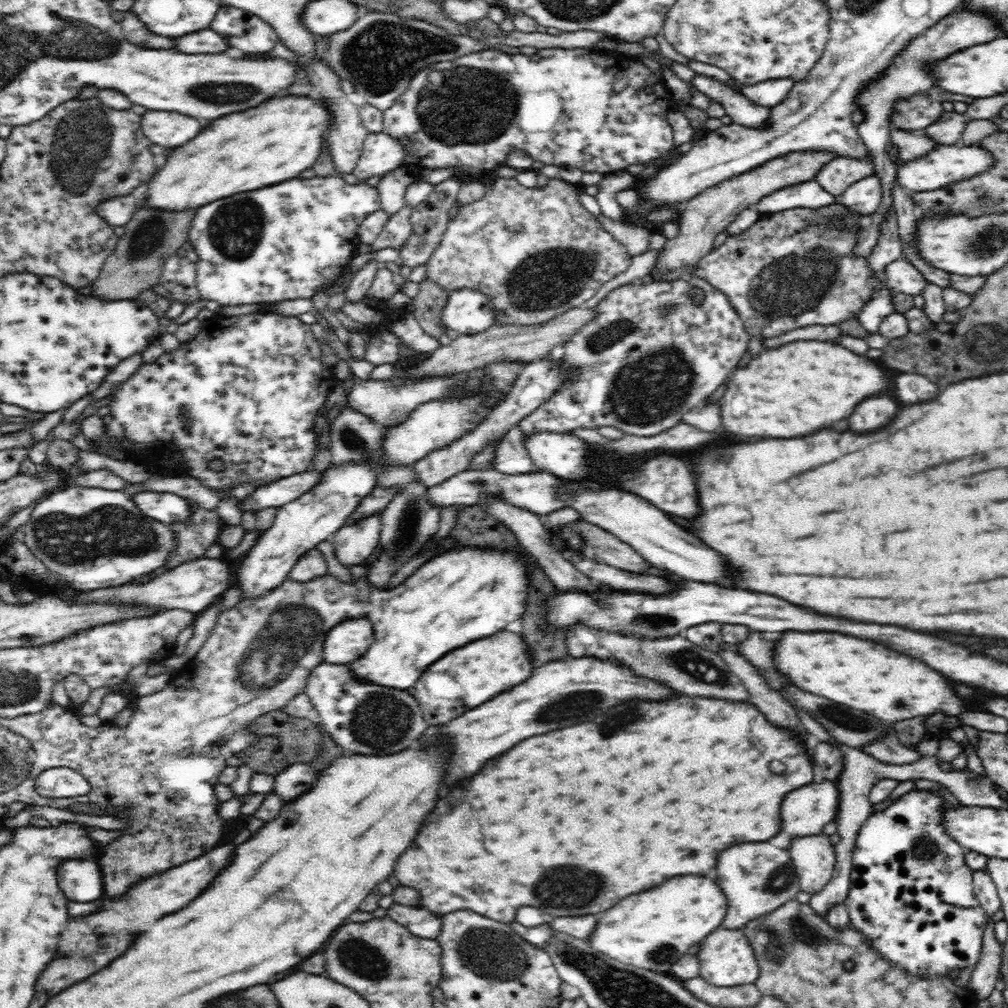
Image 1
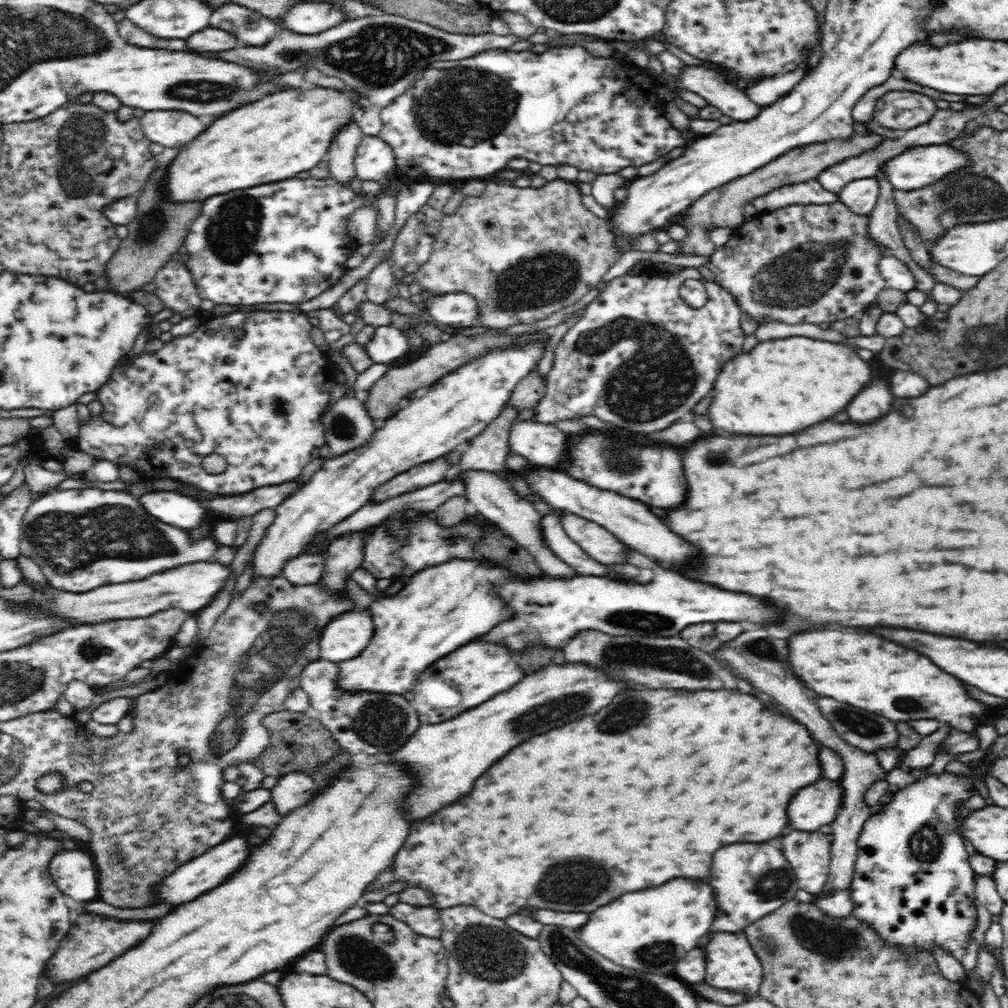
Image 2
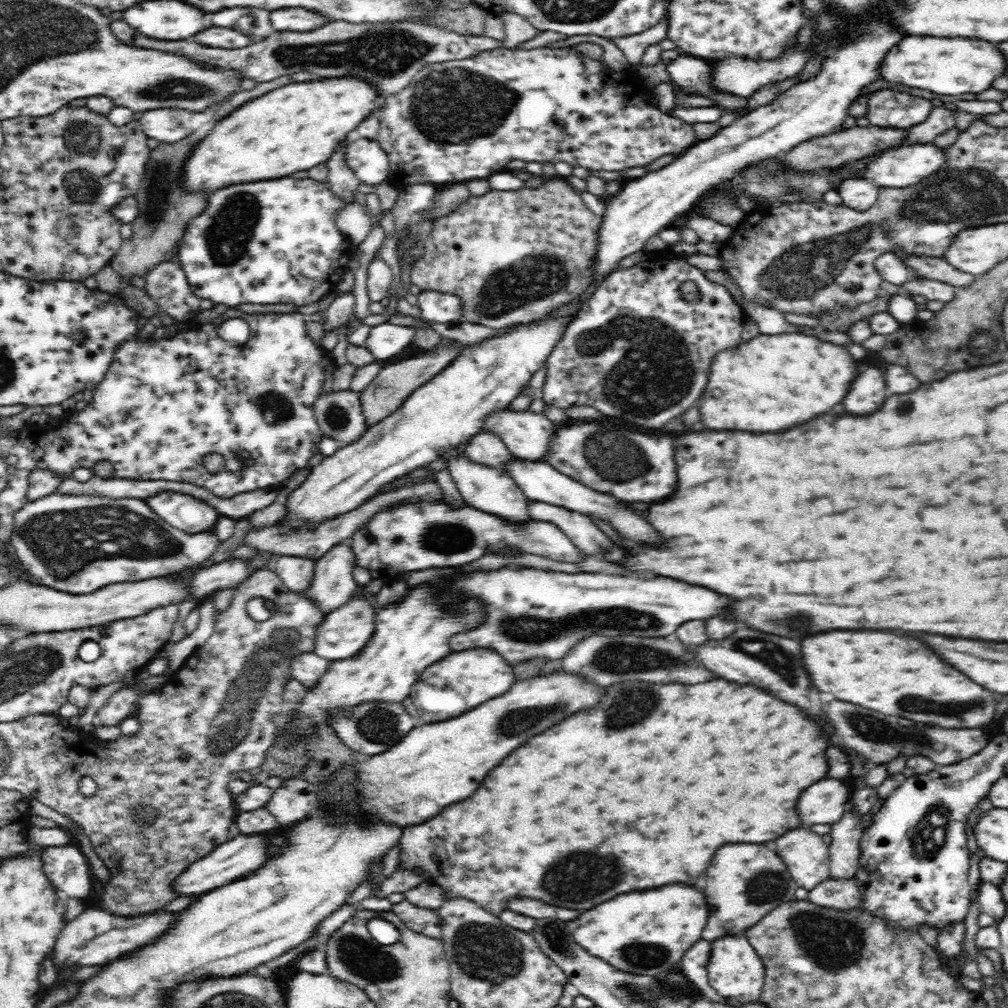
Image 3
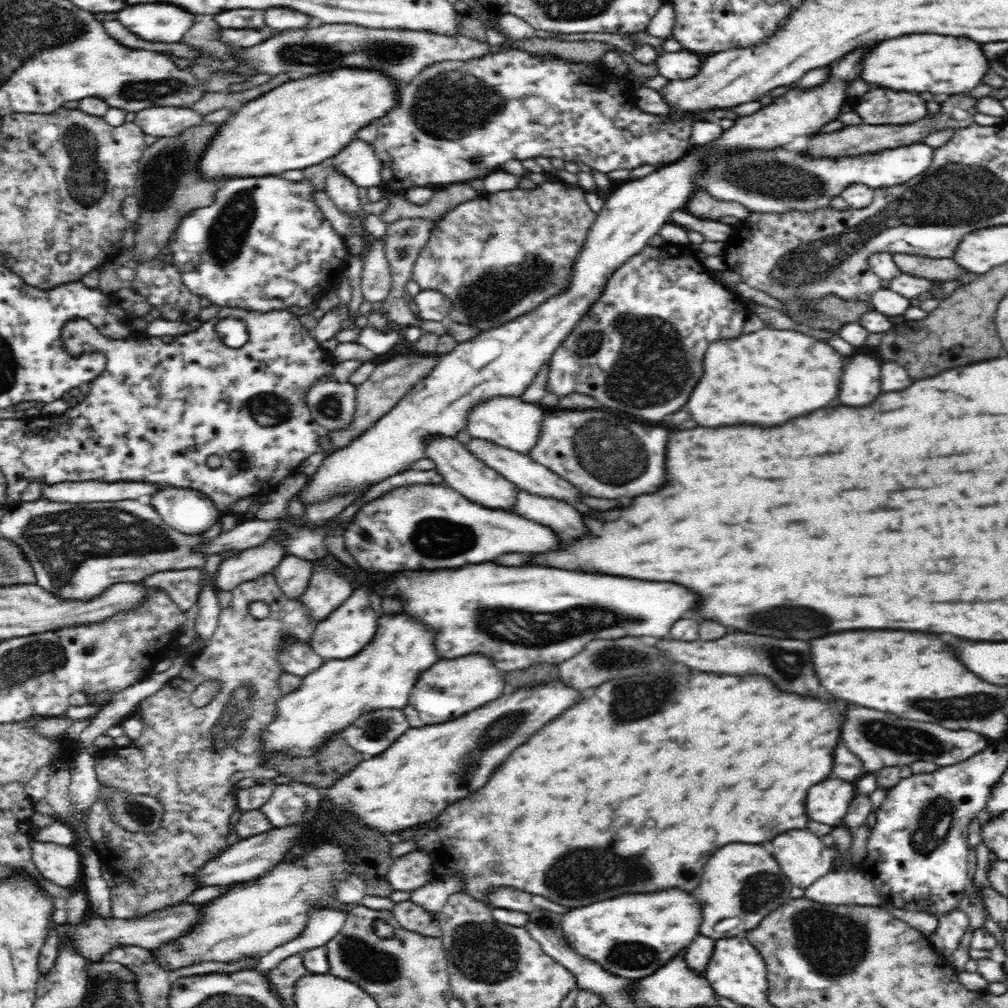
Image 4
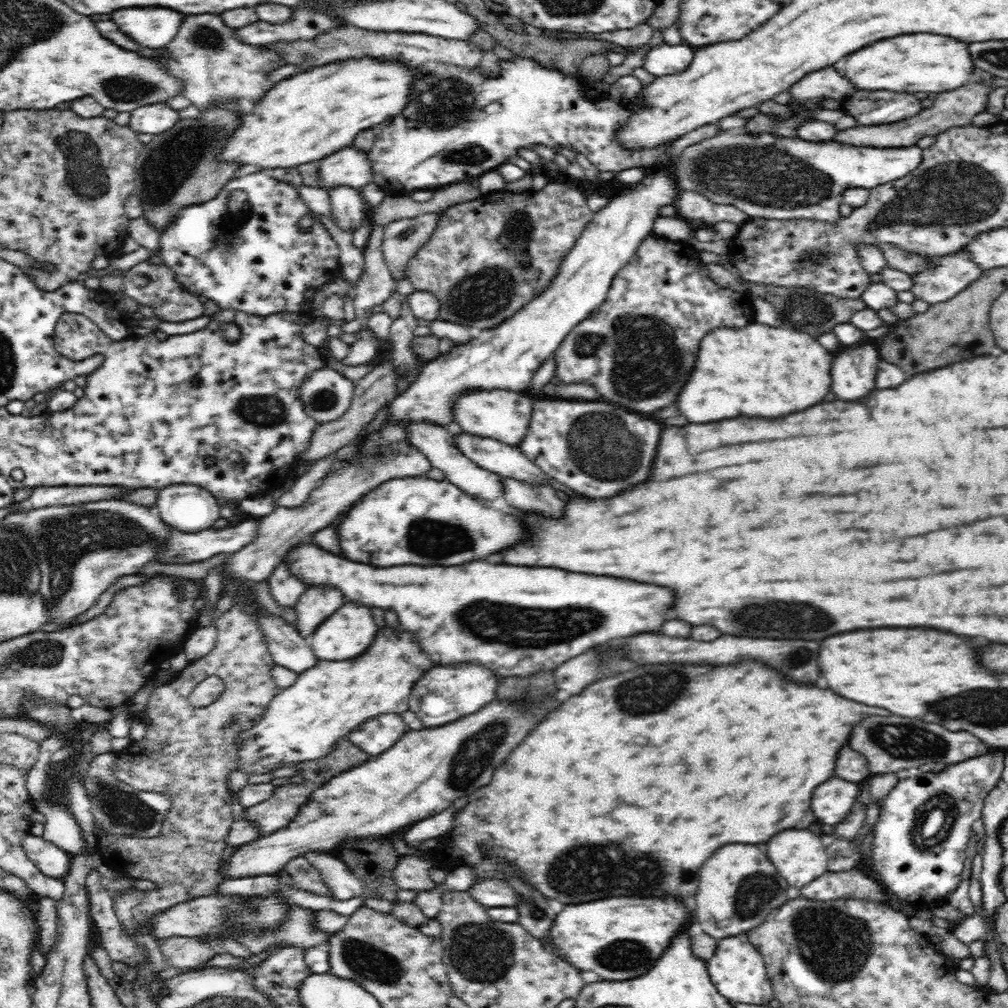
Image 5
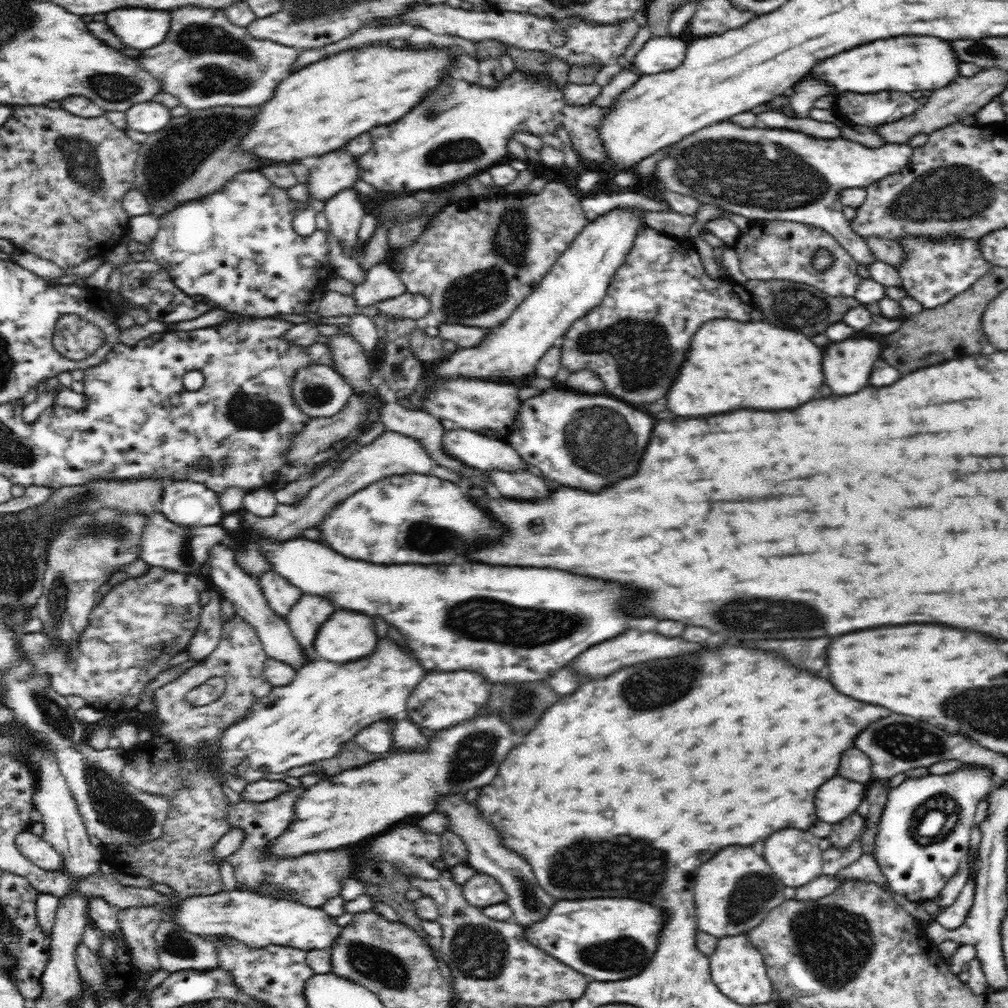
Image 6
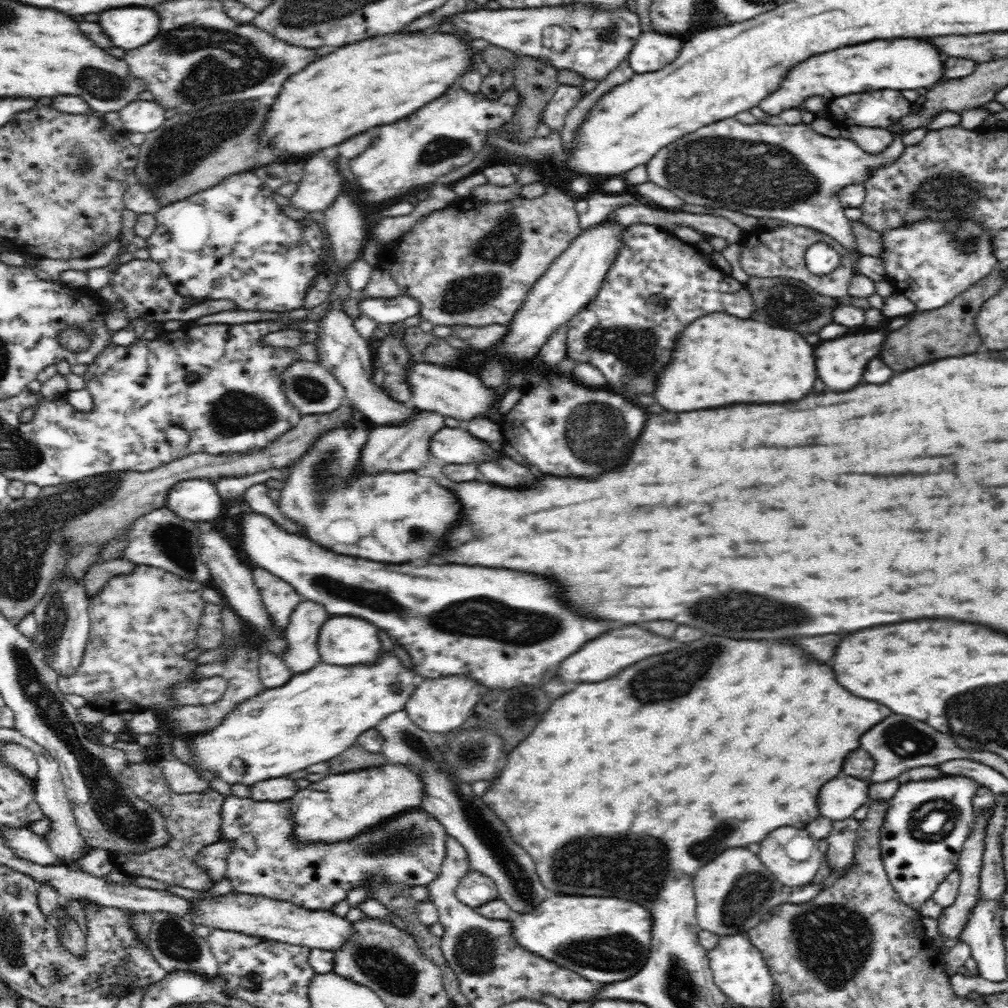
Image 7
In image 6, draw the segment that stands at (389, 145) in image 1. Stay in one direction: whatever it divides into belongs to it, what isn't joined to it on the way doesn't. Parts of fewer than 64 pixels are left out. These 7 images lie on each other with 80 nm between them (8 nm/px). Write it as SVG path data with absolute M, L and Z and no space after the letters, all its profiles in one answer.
M338 149L318 157L307 185L314 201L326 202L341 190L354 188L358 180L361 180L361 170L357 157Z

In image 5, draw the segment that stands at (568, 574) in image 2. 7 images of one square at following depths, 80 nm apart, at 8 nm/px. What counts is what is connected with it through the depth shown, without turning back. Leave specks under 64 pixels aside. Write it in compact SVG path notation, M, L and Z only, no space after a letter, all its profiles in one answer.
M410 423L408 424L407 435L413 446L427 457L427 460L434 468L444 473L446 481L454 484L460 491L474 499L484 499L493 501L505 493L503 479L499 474L480 468L478 464L469 460L460 452L458 445L455 443L455 436L452 435L446 427L430 423Z

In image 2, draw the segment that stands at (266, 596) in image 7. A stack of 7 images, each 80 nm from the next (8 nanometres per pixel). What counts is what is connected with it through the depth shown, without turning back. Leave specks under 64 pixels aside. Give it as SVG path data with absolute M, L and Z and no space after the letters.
M304 552L283 568L283 576L294 585L316 584L324 573L325 557L316 552Z

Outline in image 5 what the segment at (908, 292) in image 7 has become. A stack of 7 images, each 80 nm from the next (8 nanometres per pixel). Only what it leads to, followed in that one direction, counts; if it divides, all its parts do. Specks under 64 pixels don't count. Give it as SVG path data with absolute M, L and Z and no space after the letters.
M962 250L953 255L932 257L931 260L937 266L933 271L912 276L915 298L931 305L954 298L982 274L982 269L970 261L970 257Z

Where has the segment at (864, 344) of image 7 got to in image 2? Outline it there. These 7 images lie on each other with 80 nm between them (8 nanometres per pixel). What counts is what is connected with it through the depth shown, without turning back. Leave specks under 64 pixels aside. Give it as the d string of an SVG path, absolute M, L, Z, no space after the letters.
M876 378L852 400L852 404L848 408L848 416L850 416L850 422L870 424L870 422L882 418L884 414L888 414L890 406L892 406L890 388L884 380Z

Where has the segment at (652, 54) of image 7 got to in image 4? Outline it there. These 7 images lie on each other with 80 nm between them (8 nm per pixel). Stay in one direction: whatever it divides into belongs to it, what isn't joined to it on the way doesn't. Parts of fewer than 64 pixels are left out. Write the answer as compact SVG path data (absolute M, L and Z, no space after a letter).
M682 49L678 52L658 54L654 62L659 74L668 80L691 79L697 75L701 67L701 56Z

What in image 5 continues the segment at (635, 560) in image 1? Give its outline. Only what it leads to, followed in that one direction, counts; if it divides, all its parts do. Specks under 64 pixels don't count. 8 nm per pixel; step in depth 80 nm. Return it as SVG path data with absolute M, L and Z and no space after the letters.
M502 478L505 486L504 500L518 512L534 512L544 518L558 520L564 516L564 500L558 498L548 485L536 487L512 478Z

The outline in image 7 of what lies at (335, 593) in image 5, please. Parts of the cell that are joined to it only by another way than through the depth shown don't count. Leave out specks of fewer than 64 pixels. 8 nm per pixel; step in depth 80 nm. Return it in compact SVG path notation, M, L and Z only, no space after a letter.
M303 599L290 614L285 628L287 651L281 659L290 667L293 675L307 672L321 661L317 649L320 628L329 619L329 612L319 602Z

